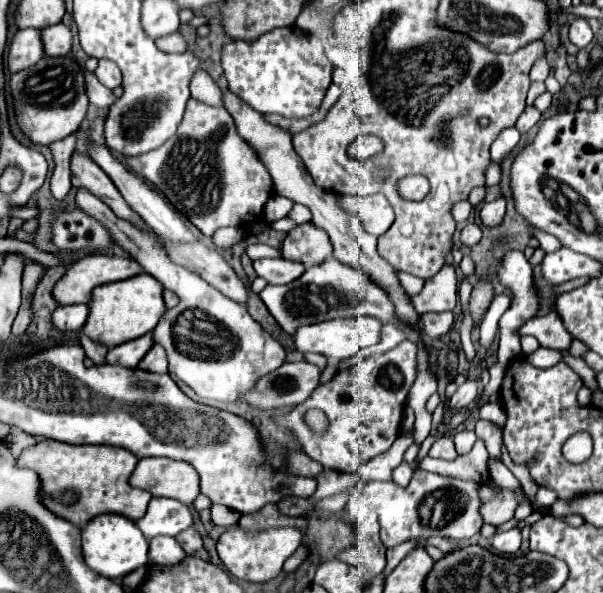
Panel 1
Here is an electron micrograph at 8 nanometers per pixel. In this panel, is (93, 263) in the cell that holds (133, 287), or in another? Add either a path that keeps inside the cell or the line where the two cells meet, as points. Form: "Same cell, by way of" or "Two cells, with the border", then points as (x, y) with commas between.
Two cells, with the border (88, 305), (91, 300), (92, 290), (96, 286), (127, 280), (143, 271)

